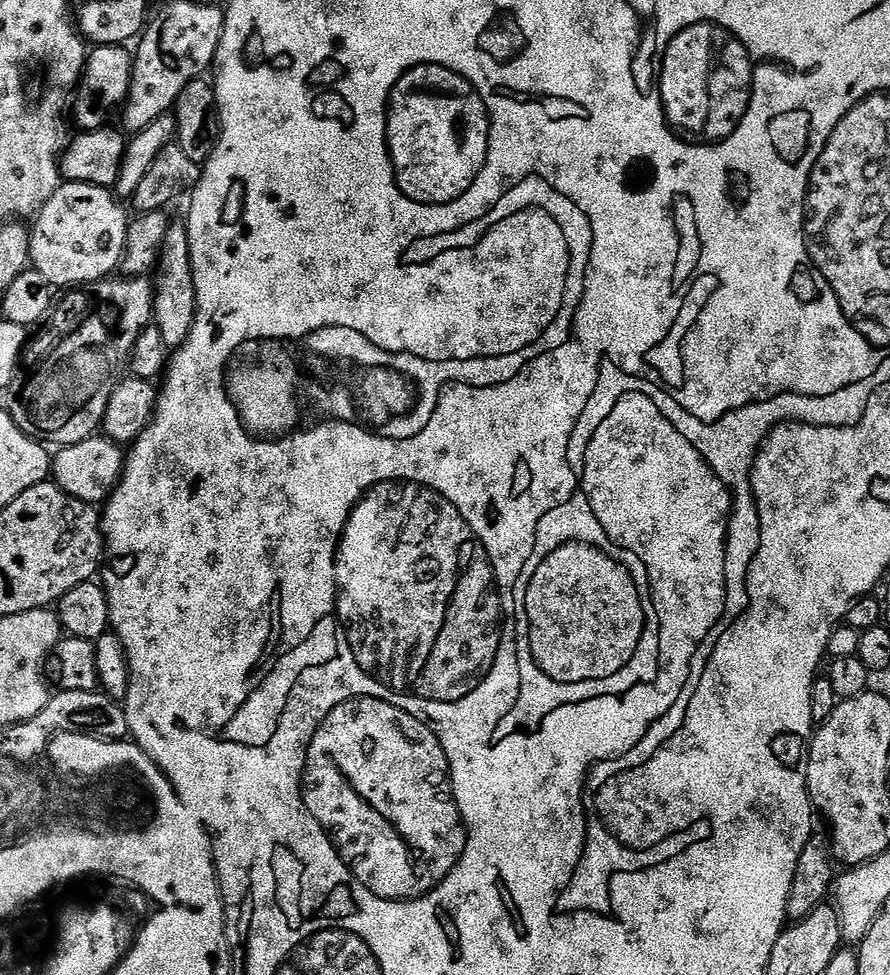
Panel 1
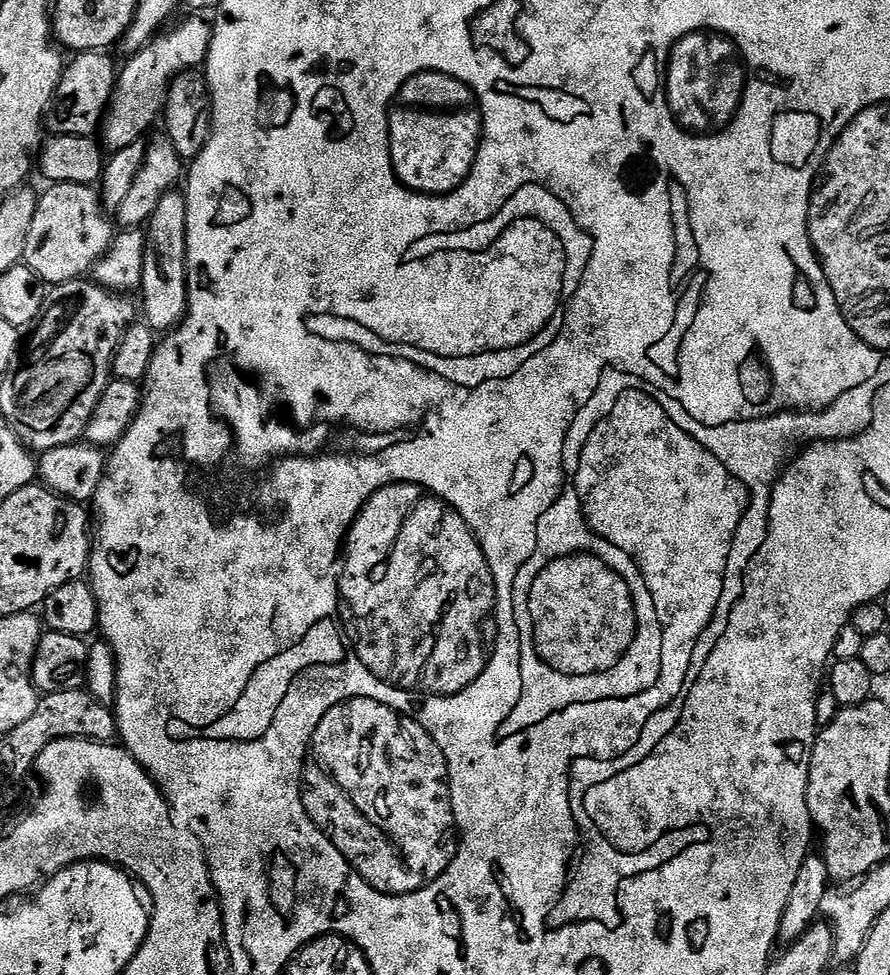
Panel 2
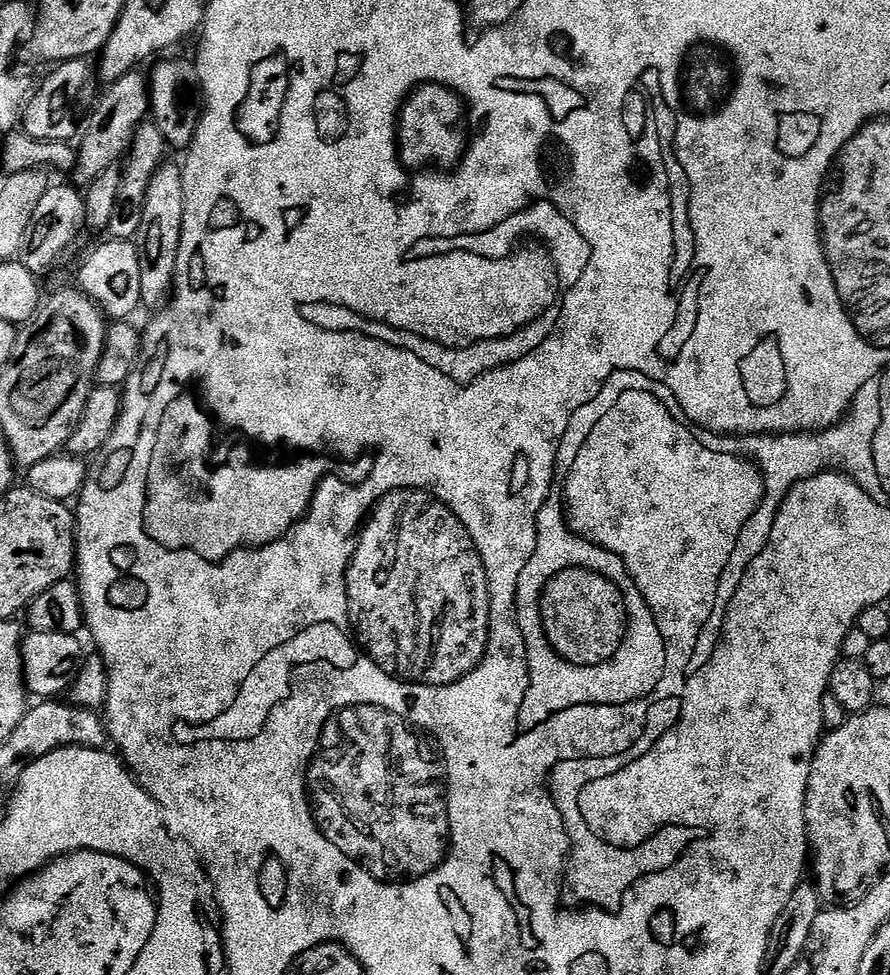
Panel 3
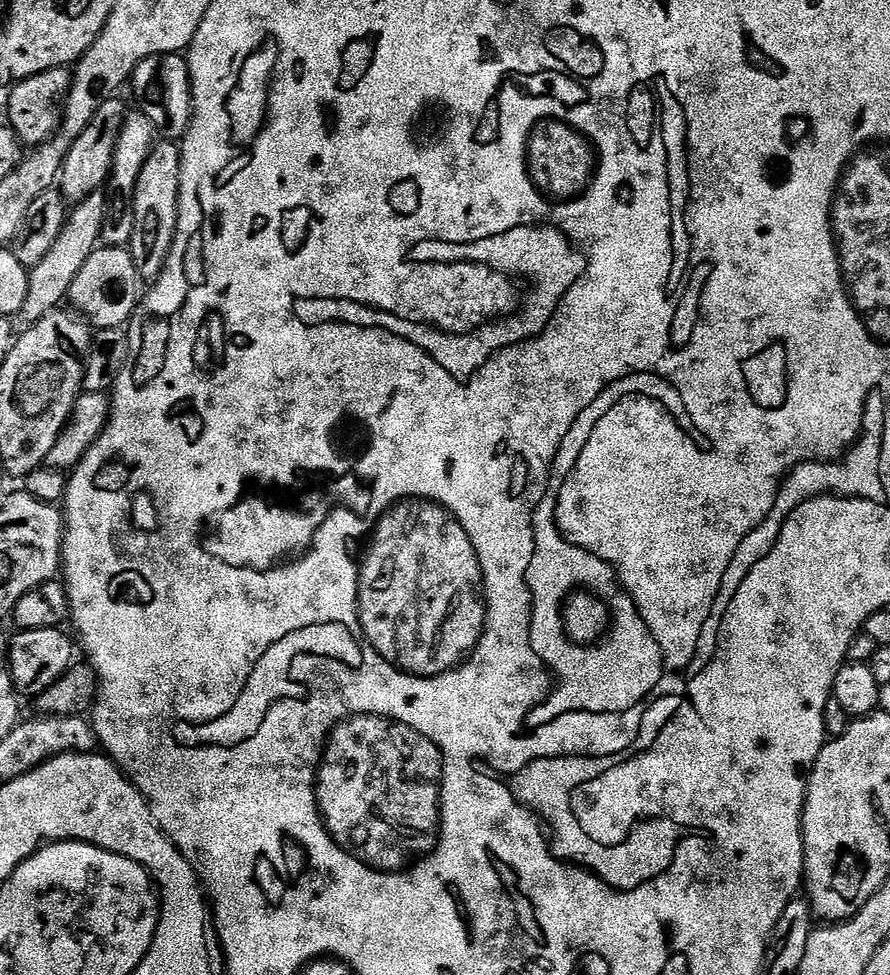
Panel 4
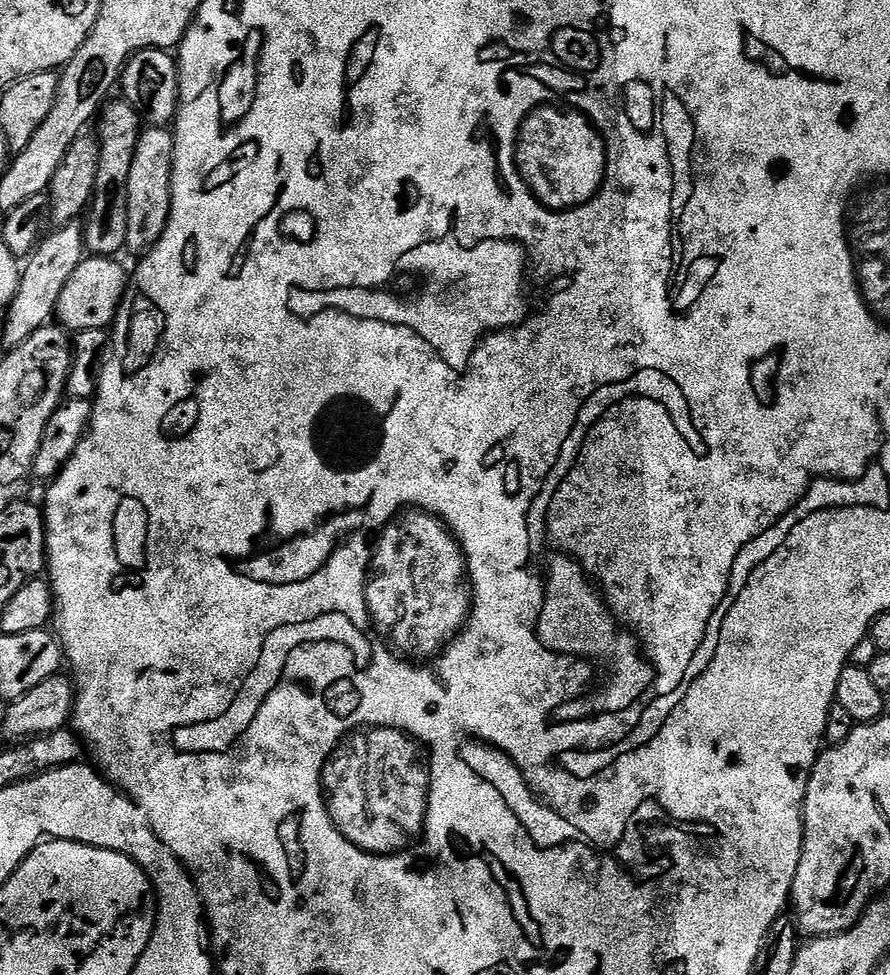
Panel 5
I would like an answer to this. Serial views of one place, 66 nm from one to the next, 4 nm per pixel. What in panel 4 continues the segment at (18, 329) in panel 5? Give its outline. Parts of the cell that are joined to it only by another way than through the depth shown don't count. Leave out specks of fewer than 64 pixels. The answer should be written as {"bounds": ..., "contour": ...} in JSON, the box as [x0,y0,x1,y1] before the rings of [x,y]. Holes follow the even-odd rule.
{"bounds":[22,191,110,325],"contour":[[[103,191],[91,192],[69,211],[58,242],[54,242],[46,258],[42,258],[42,262],[38,262],[38,266],[29,271],[30,290],[26,294],[26,306],[22,313],[25,325],[37,324],[46,314],[57,311],[63,305],[60,303],[68,300],[68,291],[72,289],[74,278],[78,278],[78,270],[86,266],[86,258],[90,258],[90,254],[96,251],[101,243],[100,235],[109,215],[110,200]]]}

